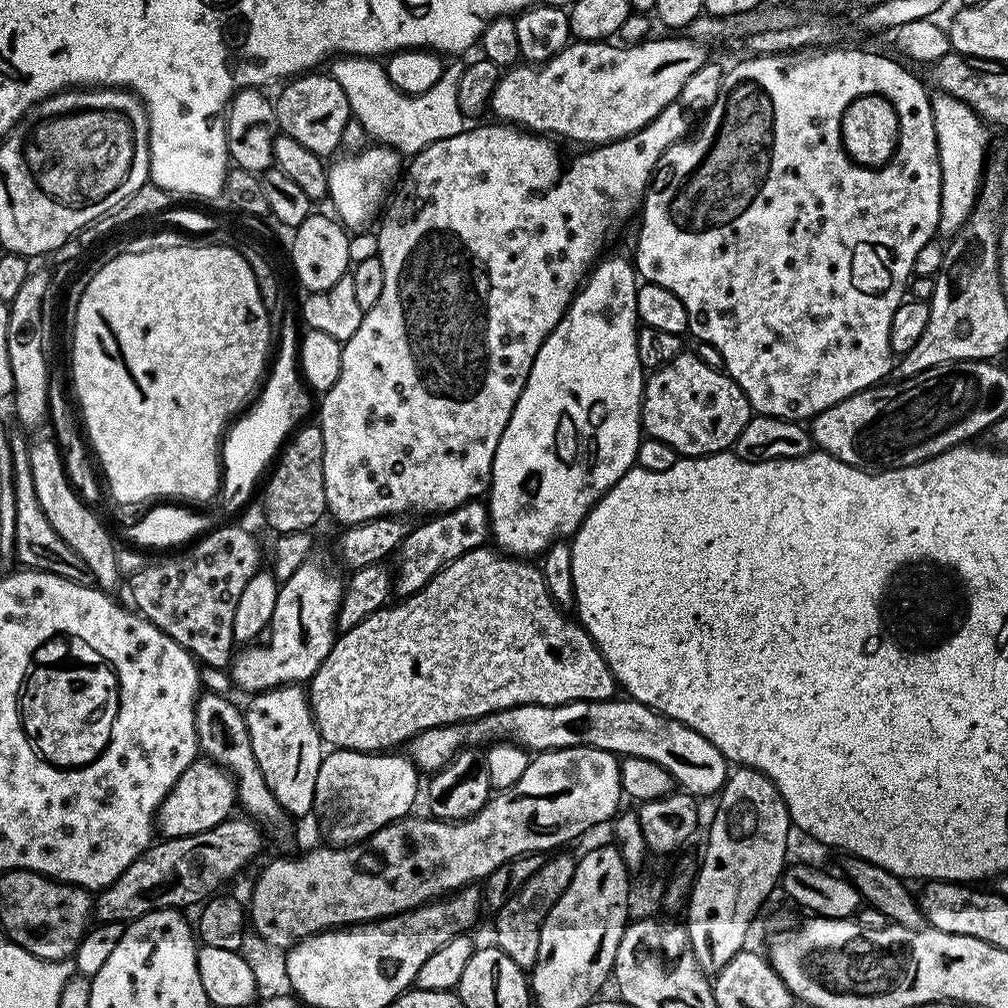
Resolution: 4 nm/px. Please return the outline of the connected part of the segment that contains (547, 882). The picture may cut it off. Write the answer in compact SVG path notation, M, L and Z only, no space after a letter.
M560 850L549 855L541 868L537 867L521 888L515 889L512 896L495 913L496 940L495 947L504 951L520 968L531 970L538 958L538 942L542 942L542 926L552 907L562 898L566 886L574 878L577 857L567 856L567 851Z

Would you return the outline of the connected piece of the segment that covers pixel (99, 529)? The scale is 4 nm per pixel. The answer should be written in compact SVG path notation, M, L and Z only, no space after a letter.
M55 439L40 440L28 449L30 458L30 474L34 478L34 494L38 494L38 506L50 518L50 526L58 530L62 542L70 546L86 562L92 574L92 579L101 589L112 590L112 587L122 579L122 573L116 557L117 545L112 544L112 536L103 524L101 517L93 512L83 500L77 489L68 480L68 471L64 469L64 457Z

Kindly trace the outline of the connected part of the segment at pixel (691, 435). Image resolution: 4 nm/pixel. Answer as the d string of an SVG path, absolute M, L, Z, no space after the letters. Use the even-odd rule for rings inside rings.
M685 350L680 353L678 358L671 360L666 366L655 369L645 379L644 382L644 406L642 409L642 428L645 433L653 440L661 440L666 442L670 447L673 448L681 457L685 456L713 456L716 452L723 452L725 450L731 449L735 445L738 434L742 434L742 430L746 426L746 422L752 419L754 413L750 402L746 398L746 394L742 394L742 390L737 384L734 383L731 378L729 378L727 372L719 368L711 368L706 366L706 362L702 362L700 357L696 355L695 351Z

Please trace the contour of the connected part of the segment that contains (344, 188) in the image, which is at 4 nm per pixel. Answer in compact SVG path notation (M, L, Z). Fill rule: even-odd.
M371 145L358 154L341 157L328 169L328 200L331 201L345 229L352 232L367 229L381 215L385 204L395 191L404 170L401 153L384 145Z

